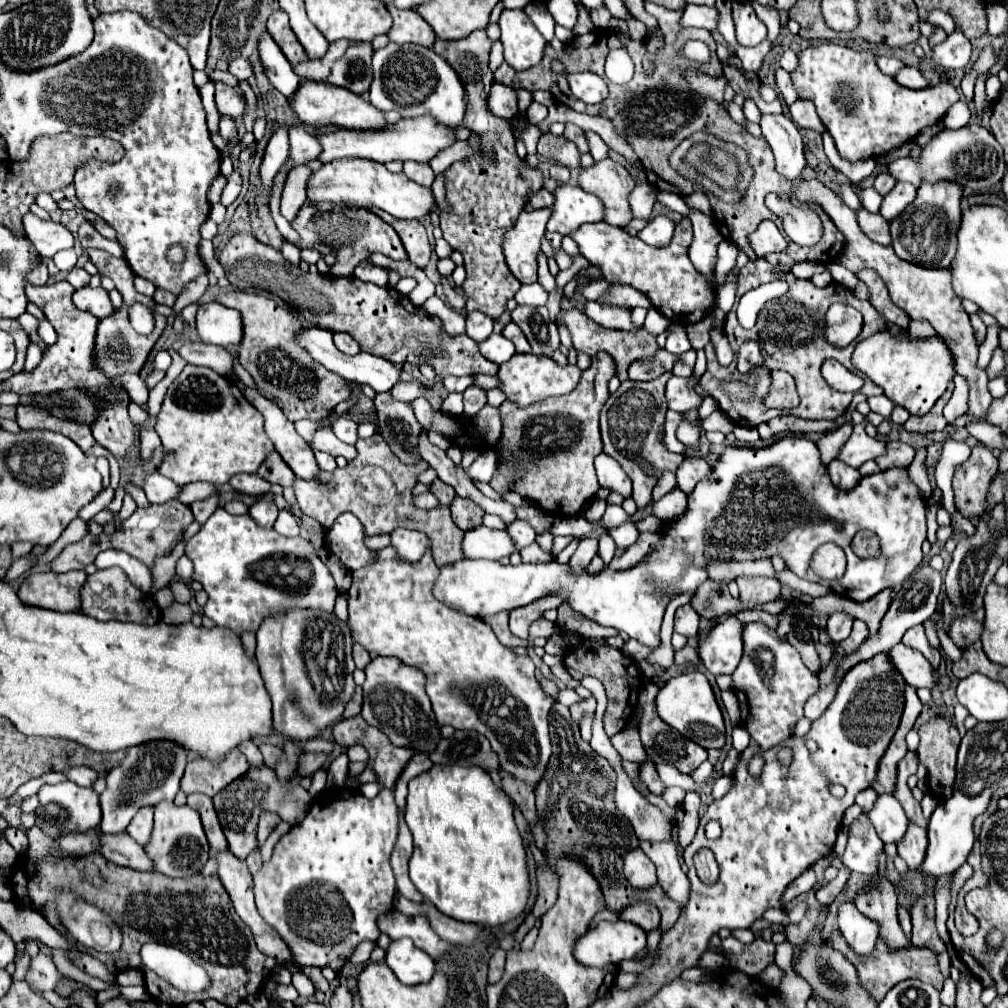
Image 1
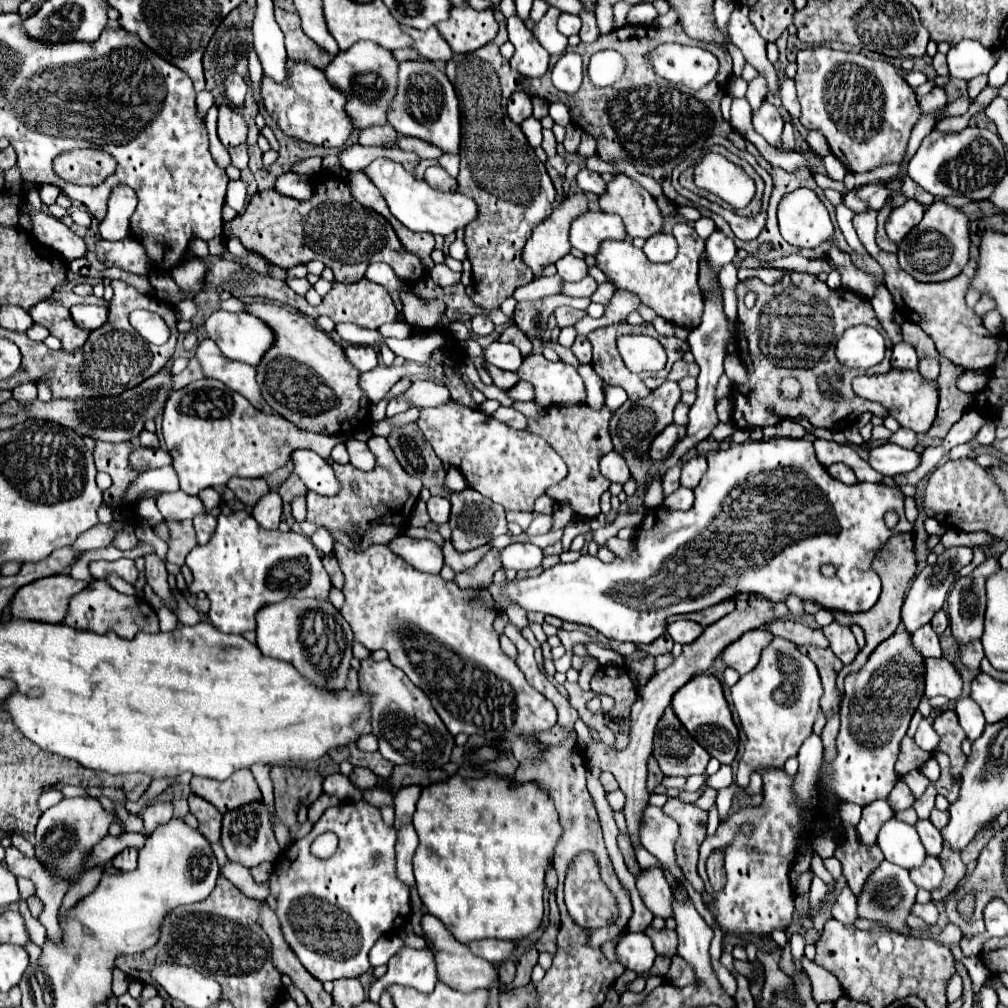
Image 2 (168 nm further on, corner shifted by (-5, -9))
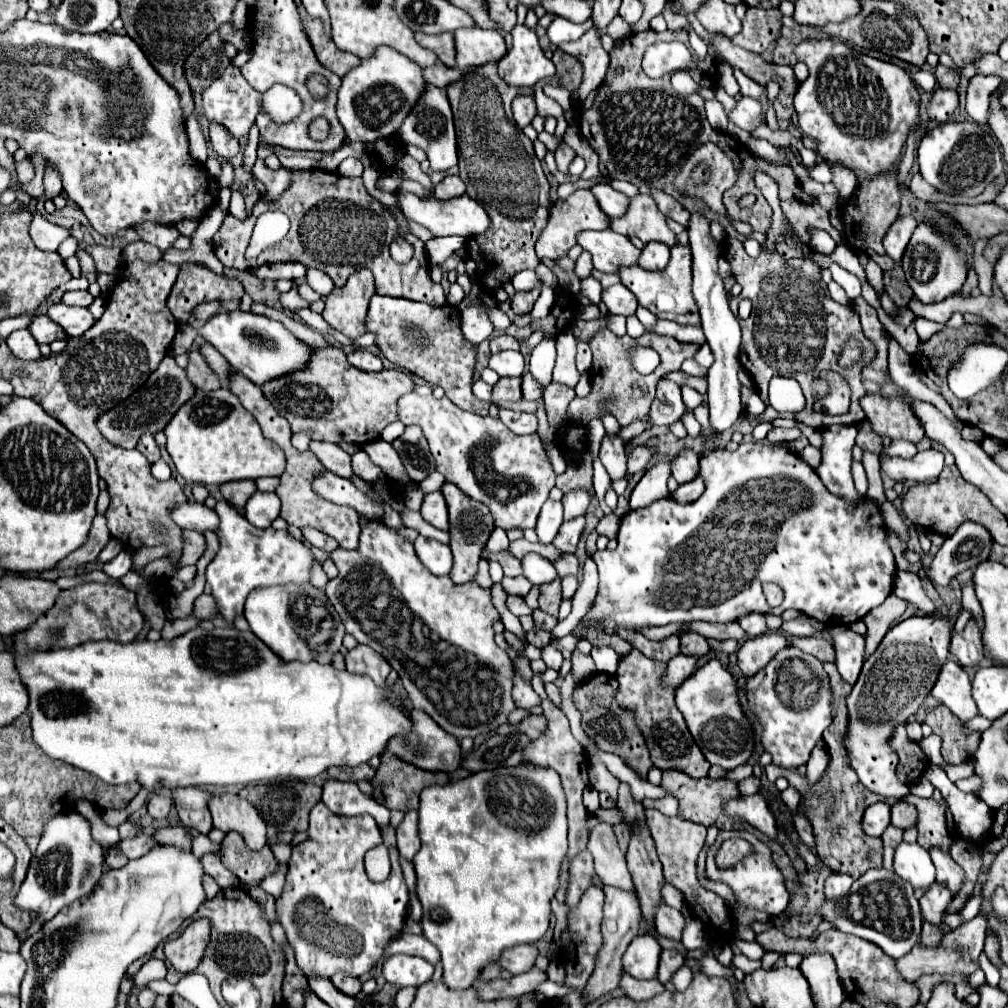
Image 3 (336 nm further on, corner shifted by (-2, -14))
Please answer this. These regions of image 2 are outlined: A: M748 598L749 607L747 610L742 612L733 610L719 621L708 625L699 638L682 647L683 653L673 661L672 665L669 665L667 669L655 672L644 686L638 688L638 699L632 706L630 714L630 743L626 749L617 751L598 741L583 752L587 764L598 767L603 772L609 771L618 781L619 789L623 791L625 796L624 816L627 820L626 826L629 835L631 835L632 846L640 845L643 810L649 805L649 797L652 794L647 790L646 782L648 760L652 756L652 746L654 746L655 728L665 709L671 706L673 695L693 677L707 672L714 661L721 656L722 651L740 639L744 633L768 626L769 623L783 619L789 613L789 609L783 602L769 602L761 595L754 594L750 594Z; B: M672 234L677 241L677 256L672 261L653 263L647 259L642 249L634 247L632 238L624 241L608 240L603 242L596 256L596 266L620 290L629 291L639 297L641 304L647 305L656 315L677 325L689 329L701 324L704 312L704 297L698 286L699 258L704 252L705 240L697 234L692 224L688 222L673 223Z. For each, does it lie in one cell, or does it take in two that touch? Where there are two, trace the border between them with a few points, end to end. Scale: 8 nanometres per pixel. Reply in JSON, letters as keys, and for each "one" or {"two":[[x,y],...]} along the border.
{"A":"one","B":"one"}

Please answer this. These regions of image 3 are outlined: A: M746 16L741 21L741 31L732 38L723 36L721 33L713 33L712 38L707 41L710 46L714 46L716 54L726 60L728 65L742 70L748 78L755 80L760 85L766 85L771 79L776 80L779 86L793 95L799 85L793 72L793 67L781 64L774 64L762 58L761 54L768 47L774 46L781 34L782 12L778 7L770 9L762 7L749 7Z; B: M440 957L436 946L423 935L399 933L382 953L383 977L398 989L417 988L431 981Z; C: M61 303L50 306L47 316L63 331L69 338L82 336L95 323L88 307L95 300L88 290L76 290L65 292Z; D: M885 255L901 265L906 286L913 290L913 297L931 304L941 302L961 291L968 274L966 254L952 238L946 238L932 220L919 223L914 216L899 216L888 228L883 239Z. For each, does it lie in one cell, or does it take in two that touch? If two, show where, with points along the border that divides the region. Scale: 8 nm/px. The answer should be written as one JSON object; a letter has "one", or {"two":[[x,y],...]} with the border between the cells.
{"A":{"two":[[730,39],[738,45],[760,55]]},"B":{"two":[[383,961],[390,955],[405,953],[419,956],[433,965]]},"C":{"two":[[61,303],[74,305],[87,307]]},"D":{"two":[[919,223],[913,229],[898,263]]}}

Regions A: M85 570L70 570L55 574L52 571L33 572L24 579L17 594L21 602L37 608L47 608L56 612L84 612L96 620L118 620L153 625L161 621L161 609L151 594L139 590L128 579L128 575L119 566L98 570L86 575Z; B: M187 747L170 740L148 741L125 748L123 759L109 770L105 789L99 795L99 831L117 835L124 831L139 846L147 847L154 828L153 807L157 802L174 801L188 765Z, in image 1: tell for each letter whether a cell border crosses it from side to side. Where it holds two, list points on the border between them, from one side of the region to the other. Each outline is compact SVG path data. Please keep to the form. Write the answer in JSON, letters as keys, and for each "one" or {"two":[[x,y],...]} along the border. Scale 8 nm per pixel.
{"A":{"two":[[87,576],[79,591],[81,610]]},"B":{"two":[[152,807],[144,806],[141,808],[125,830]]}}

